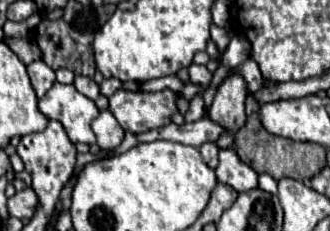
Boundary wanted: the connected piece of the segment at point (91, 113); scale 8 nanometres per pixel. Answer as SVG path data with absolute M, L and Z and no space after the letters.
M55 83L39 101L39 111L49 119L53 115L65 127L71 143L95 143L91 121L99 115L99 109L73 85Z

